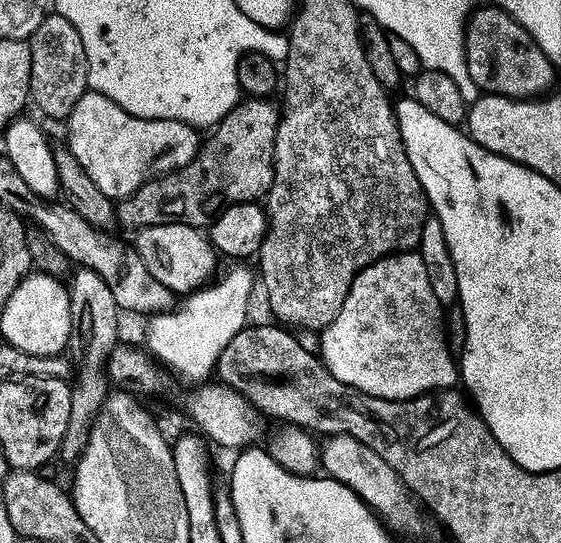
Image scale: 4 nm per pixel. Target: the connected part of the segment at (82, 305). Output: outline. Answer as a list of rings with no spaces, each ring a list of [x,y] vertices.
[[[78,266],[72,272],[71,278],[68,280],[67,288],[70,299],[70,337],[67,346],[67,355],[75,368],[75,380],[72,384],[71,411],[70,420],[67,421],[66,435],[62,439],[60,454],[66,455],[69,461],[76,460],[81,450],[85,448],[85,442],[89,436],[89,426],[93,424],[93,418],[97,412],[101,410],[102,404],[105,403],[107,394],[107,372],[105,369],[105,361],[109,354],[119,346],[117,339],[117,326],[121,323],[123,312],[120,307],[115,305],[115,296],[111,293],[111,289],[107,289],[107,281],[103,281],[103,277],[99,277],[99,273],[95,273],[87,267]]]

